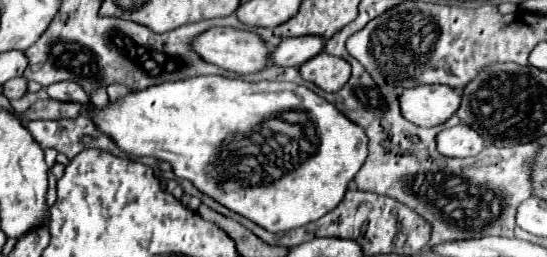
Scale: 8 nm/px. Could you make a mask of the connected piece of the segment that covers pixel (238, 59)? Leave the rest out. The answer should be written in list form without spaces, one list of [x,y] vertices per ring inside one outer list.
[[[211,28],[203,34],[199,34],[193,42],[193,50],[207,62],[217,64],[223,70],[235,72],[235,74],[251,74],[261,72],[265,66],[269,66],[271,50],[263,42],[263,38],[249,30],[235,30],[235,28]]]

